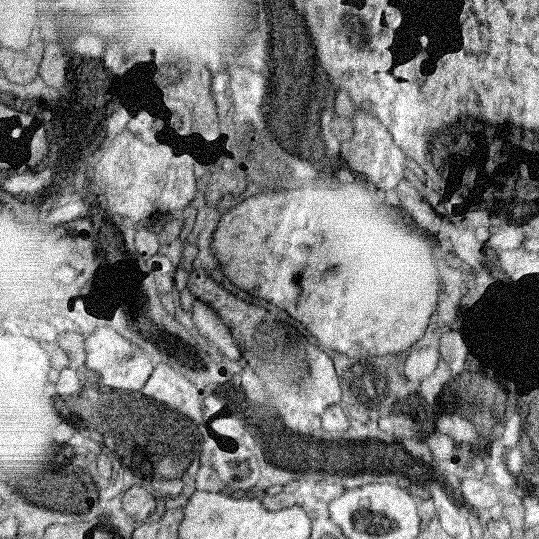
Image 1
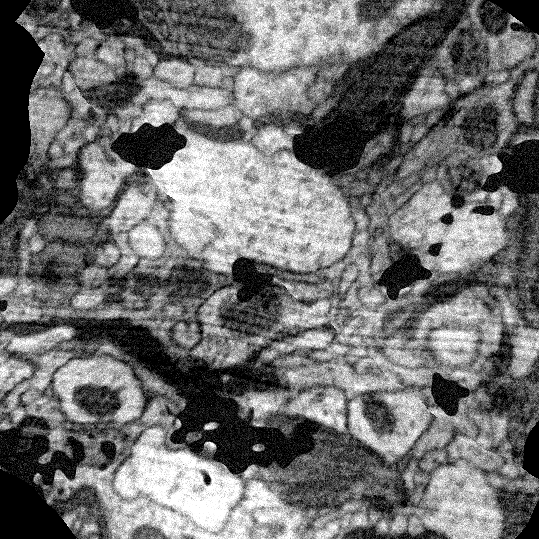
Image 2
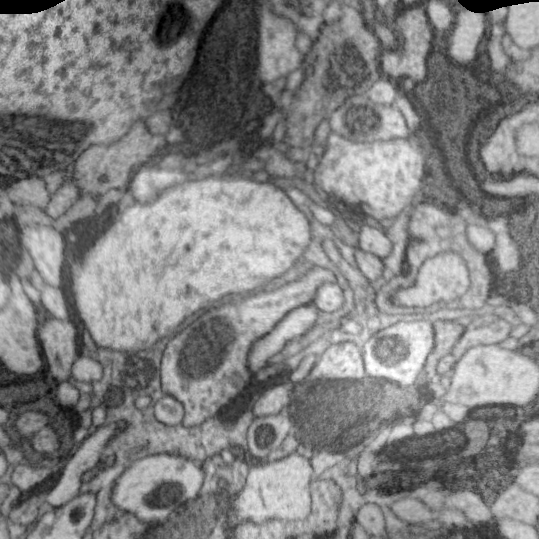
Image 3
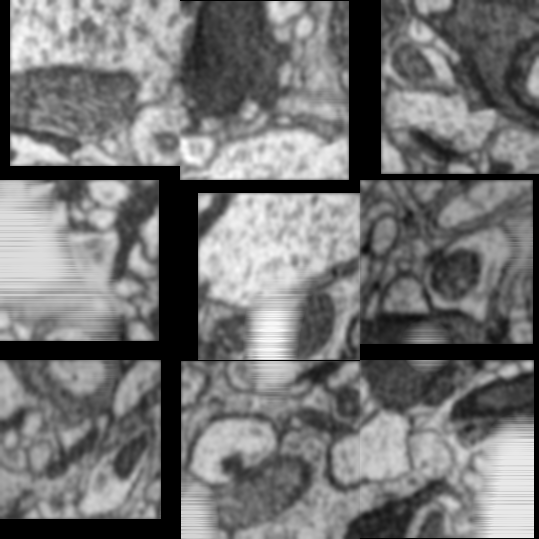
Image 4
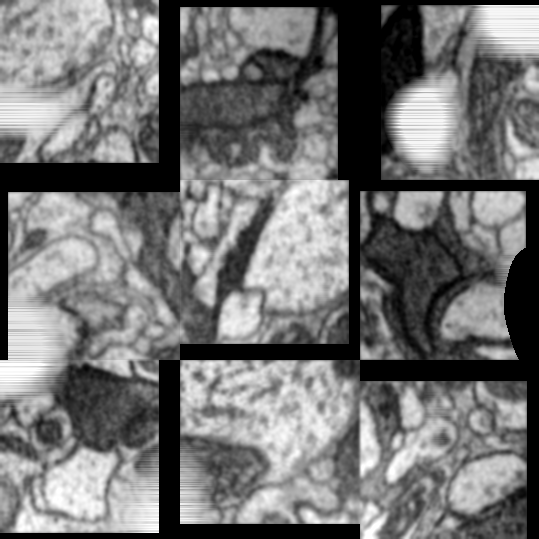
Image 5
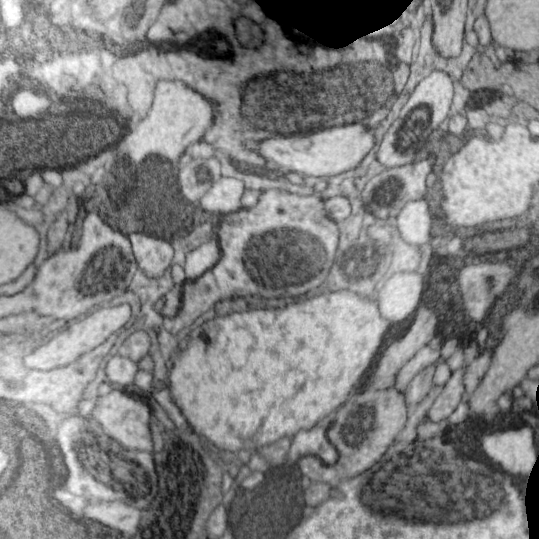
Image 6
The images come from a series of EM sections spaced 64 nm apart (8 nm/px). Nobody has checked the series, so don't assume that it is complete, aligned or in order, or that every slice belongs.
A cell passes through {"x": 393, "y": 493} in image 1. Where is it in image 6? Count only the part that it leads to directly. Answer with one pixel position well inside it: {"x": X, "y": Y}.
{"x": 339, "y": 148}

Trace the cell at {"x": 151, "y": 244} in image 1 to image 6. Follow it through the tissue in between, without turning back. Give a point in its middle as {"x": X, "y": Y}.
{"x": 120, "y": 370}

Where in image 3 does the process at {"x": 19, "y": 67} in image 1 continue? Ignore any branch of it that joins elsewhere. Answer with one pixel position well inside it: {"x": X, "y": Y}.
{"x": 513, "y": 52}

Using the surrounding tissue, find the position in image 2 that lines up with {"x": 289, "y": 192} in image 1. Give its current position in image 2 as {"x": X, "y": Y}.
{"x": 319, "y": 178}

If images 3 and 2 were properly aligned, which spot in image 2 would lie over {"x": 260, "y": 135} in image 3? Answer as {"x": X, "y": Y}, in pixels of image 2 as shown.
{"x": 376, "y": 155}

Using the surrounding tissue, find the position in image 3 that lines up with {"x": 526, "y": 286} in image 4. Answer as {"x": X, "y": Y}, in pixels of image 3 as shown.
{"x": 451, "y": 372}

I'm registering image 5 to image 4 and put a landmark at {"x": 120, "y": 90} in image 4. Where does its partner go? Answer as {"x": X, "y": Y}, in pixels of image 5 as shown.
{"x": 244, "y": 465}

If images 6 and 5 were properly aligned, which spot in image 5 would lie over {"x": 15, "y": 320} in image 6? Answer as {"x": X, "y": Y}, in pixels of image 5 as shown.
{"x": 106, "y": 305}

